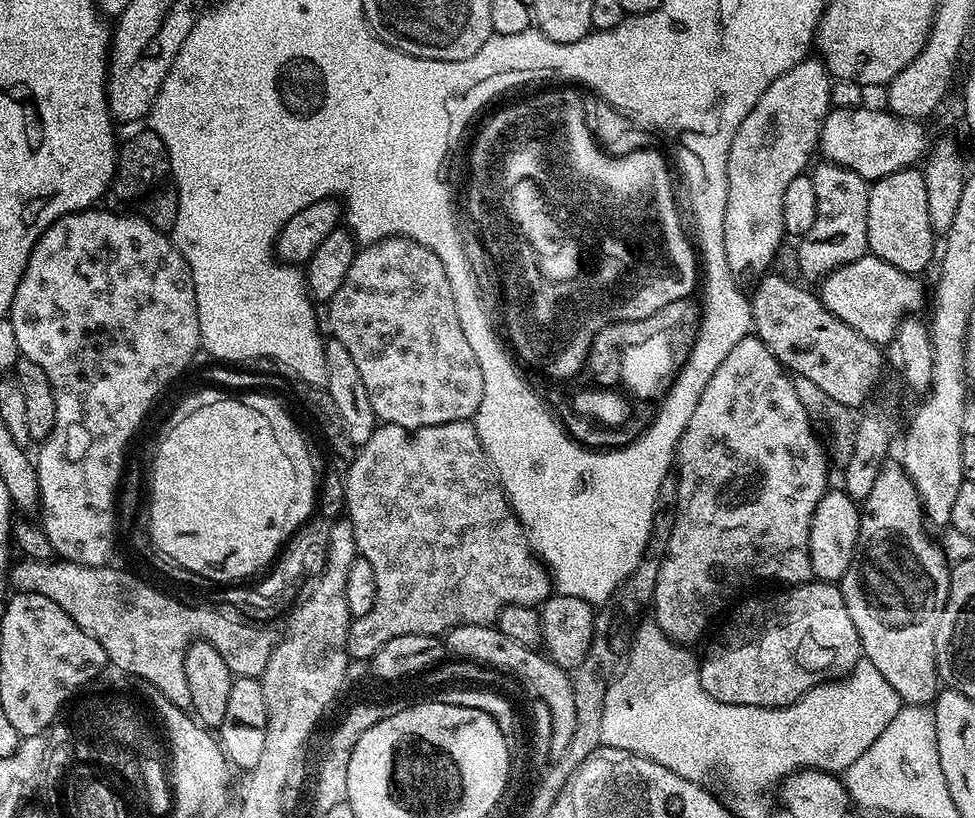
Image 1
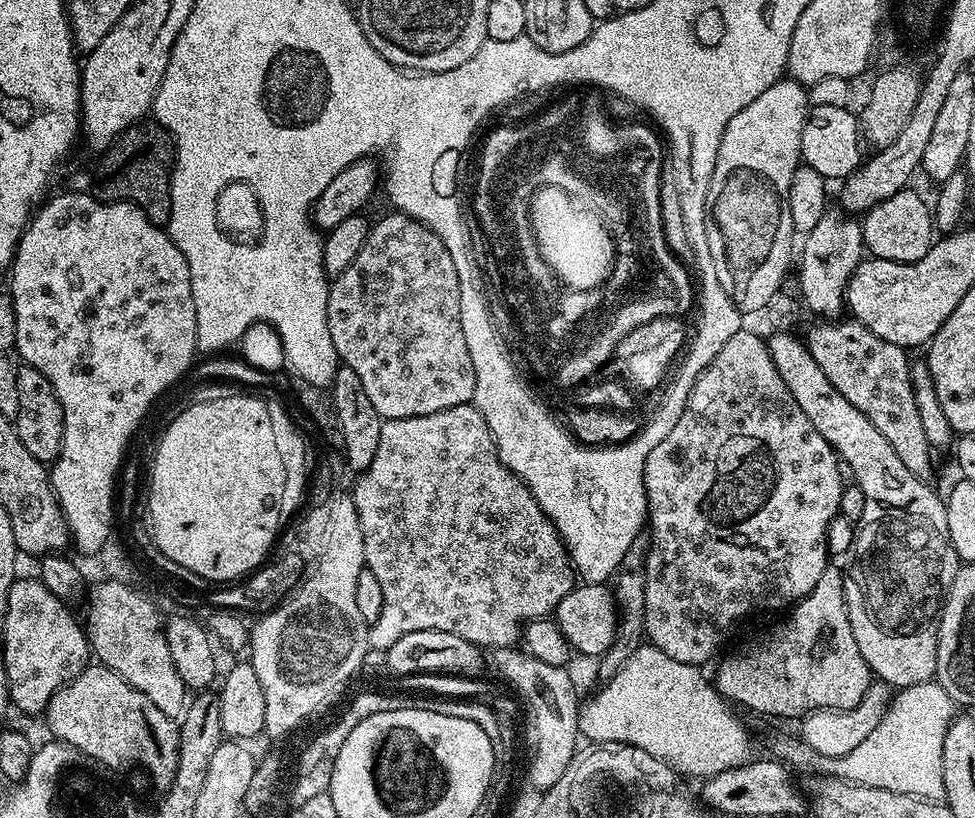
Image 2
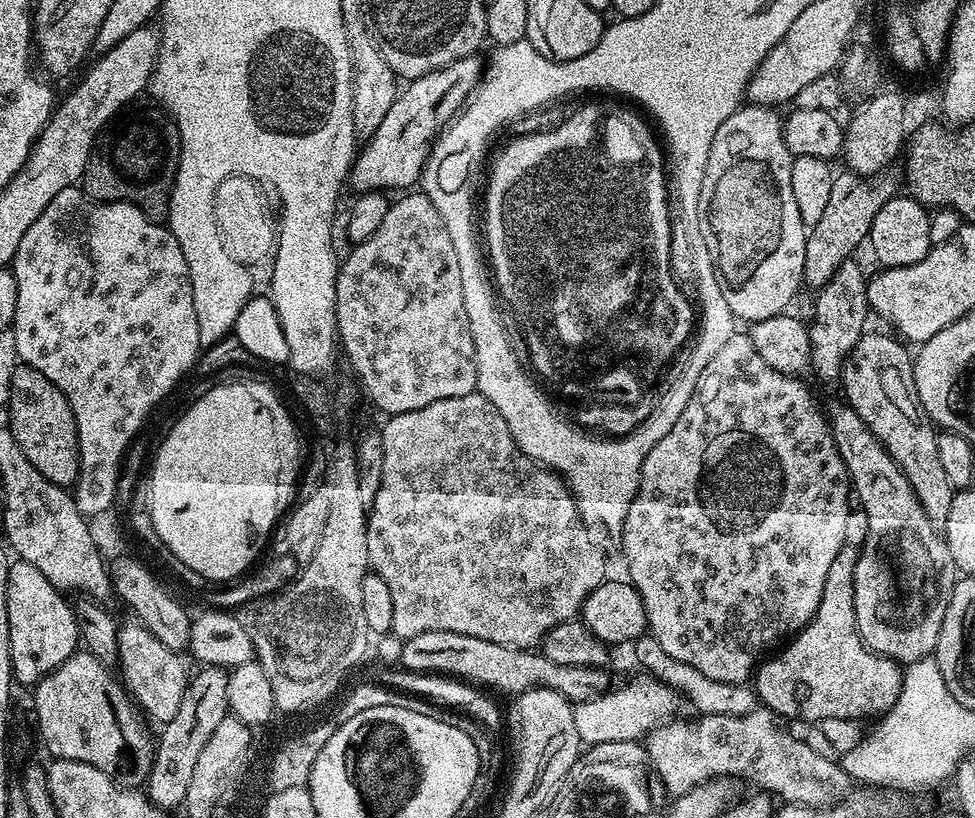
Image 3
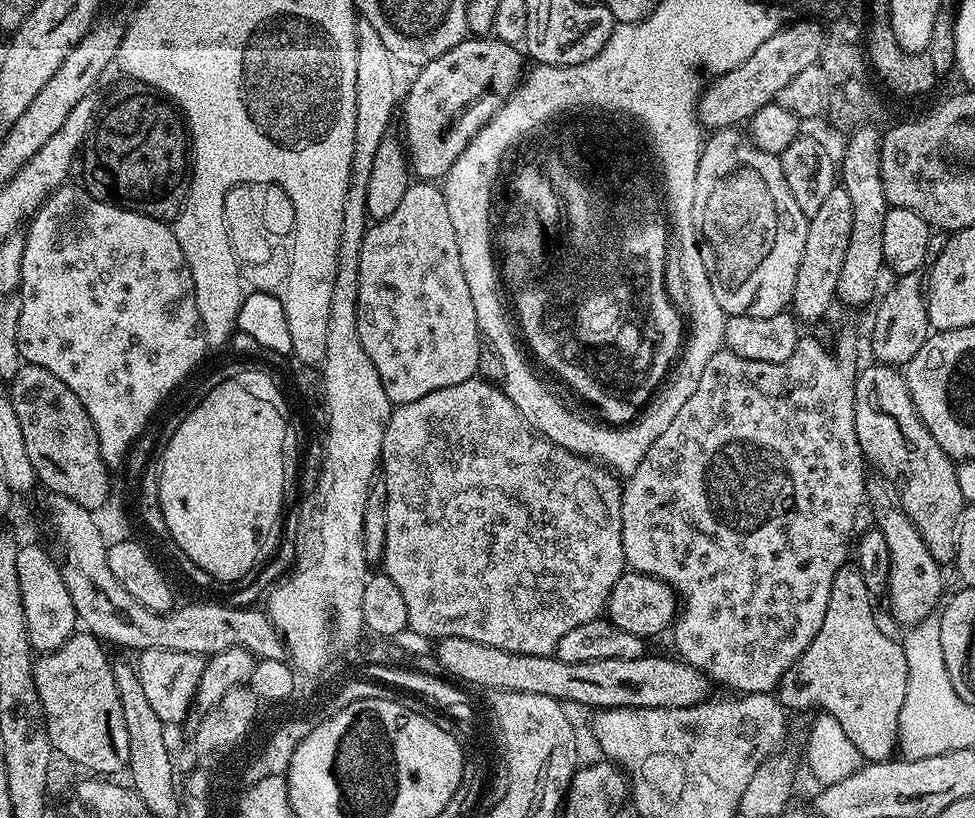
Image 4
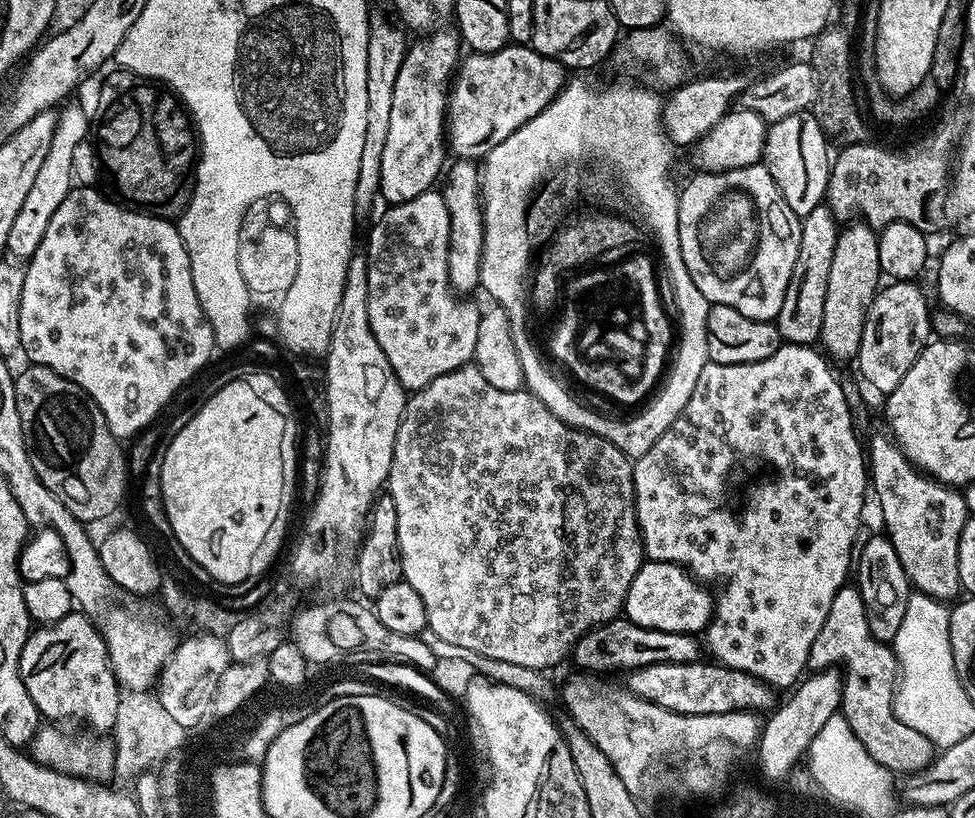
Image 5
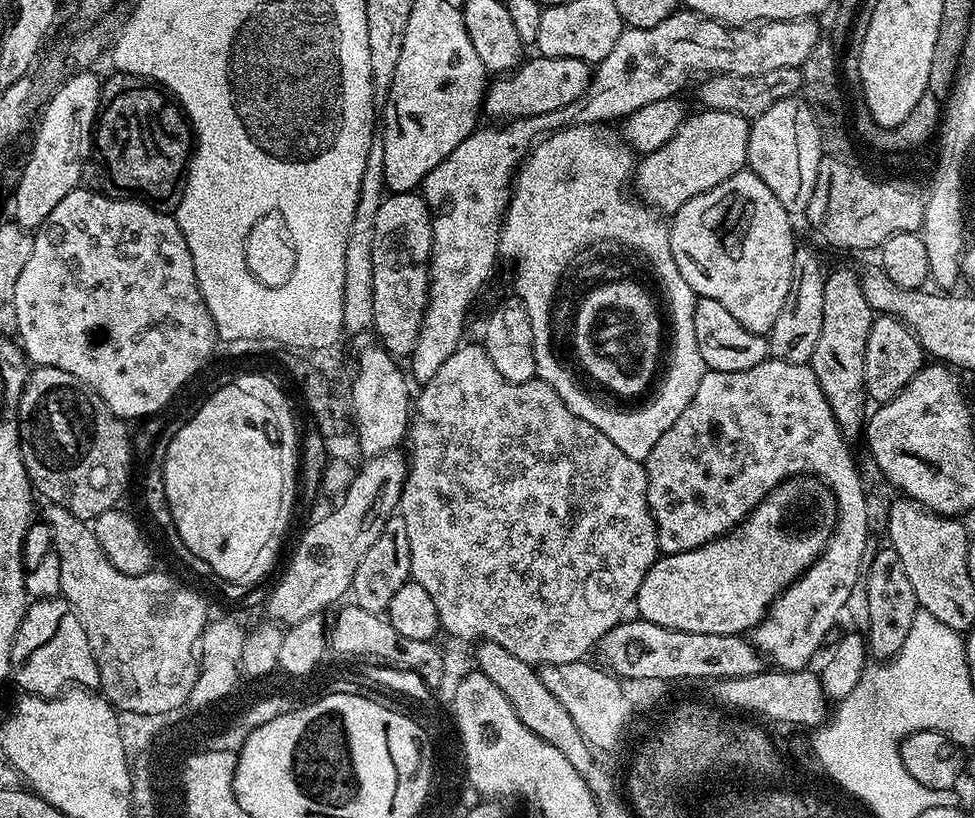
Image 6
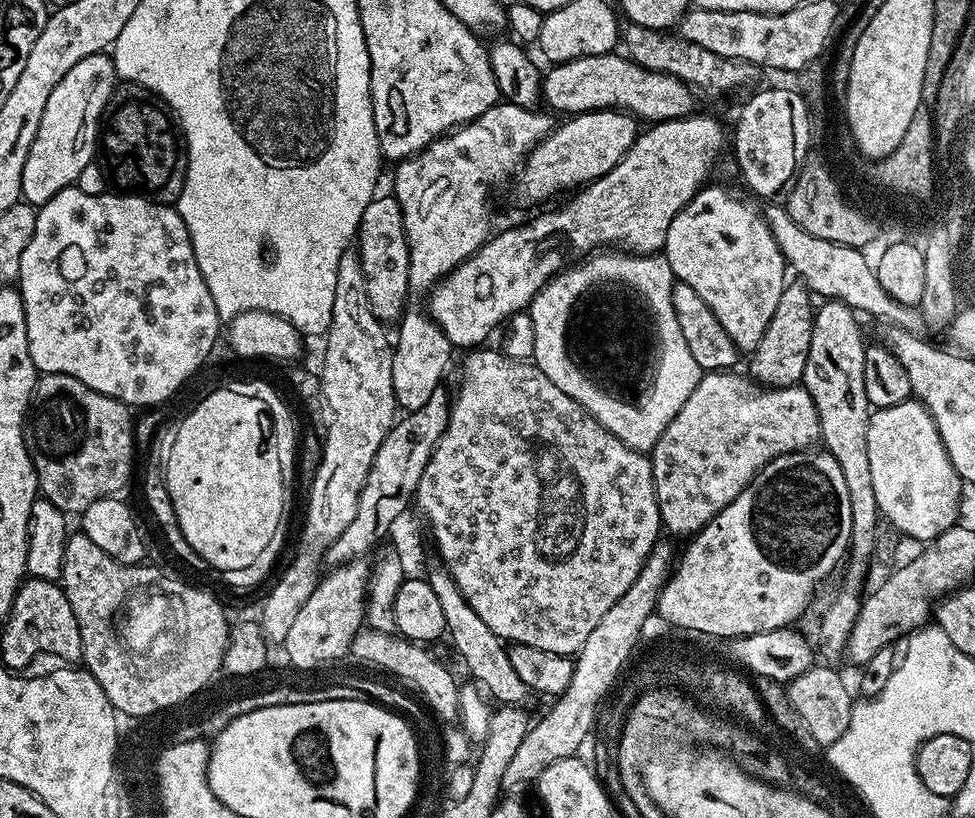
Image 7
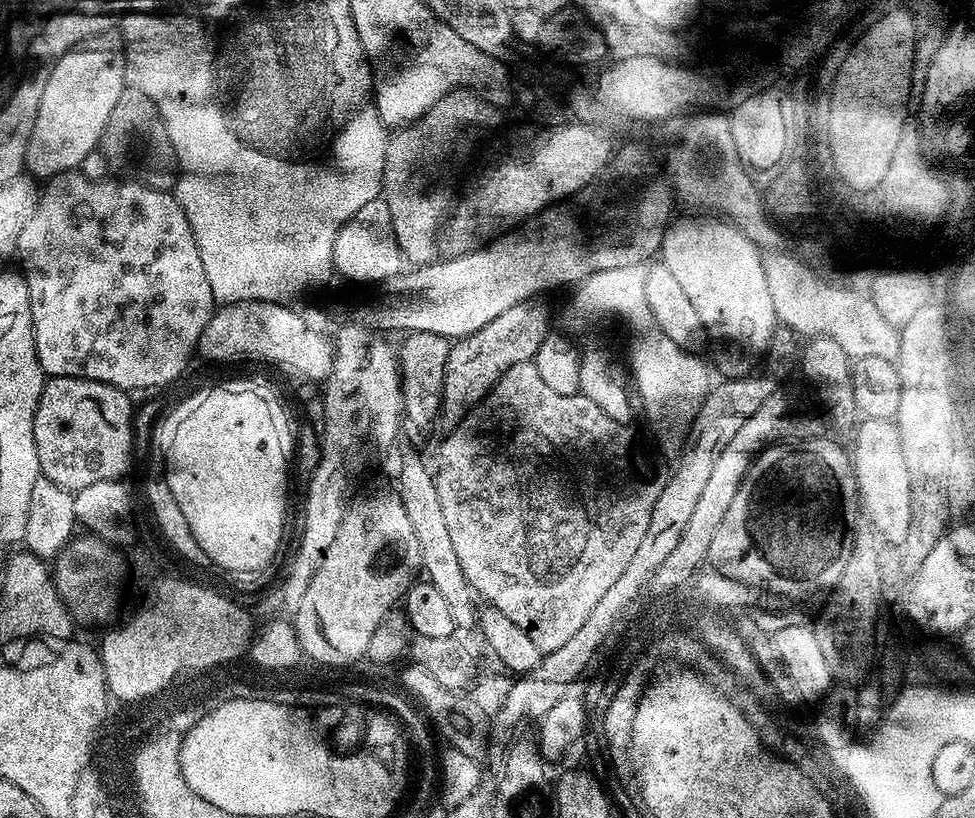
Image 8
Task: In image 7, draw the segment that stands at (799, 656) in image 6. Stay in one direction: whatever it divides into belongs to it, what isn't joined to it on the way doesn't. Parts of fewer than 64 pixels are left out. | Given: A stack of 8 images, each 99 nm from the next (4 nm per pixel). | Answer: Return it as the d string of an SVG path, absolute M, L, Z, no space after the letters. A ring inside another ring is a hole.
M721 370L719 372L704 372L698 386L695 386L694 392L683 403L681 410L675 414L673 421L666 426L665 432L657 440L657 444L653 446L650 453L652 462L652 473L654 474L654 490L656 491L656 501L658 502L658 510L660 511L660 523L665 533L673 532L676 536L684 536L683 538L691 538L697 532L701 532L711 520L715 520L716 515L723 508L730 506L730 502L734 502L738 498L738 494L742 494L742 490L746 490L746 486L754 479L770 463L774 458L778 458L783 452L802 452L813 447L812 443L820 440L820 423L818 422L818 410L814 406L814 398L810 398L810 394L803 386L793 386L790 388L770 388L761 386L755 380L747 375L739 376L736 370Z

